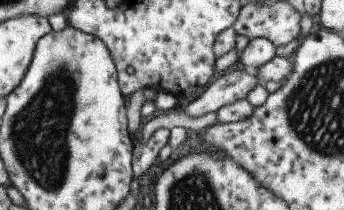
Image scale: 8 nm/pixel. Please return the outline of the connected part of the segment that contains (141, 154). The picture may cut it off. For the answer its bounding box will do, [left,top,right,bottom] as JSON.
[132,128,170,186]

